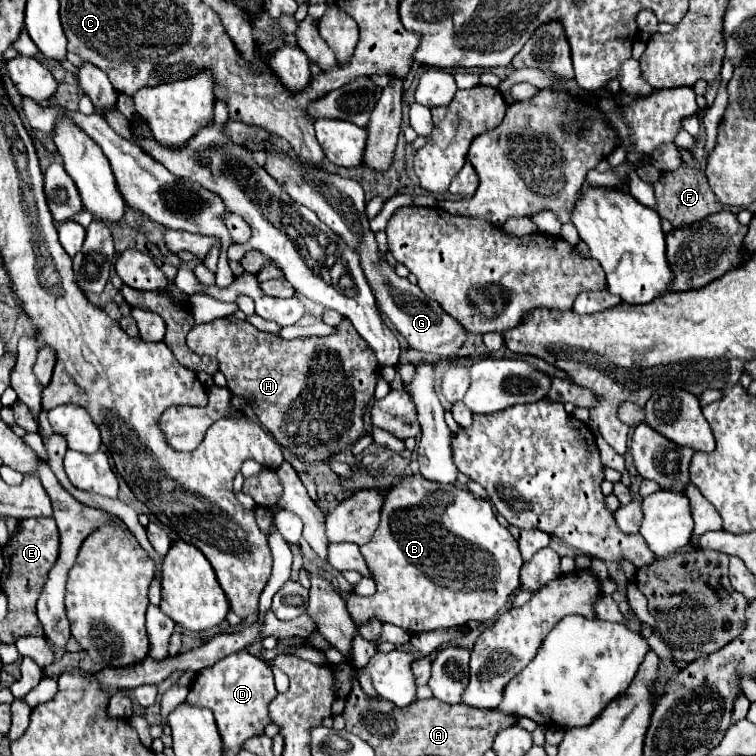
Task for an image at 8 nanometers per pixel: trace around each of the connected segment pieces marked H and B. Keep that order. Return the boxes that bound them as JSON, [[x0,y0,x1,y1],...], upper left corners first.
[[186,316,378,464],[346,474,524,634]]

